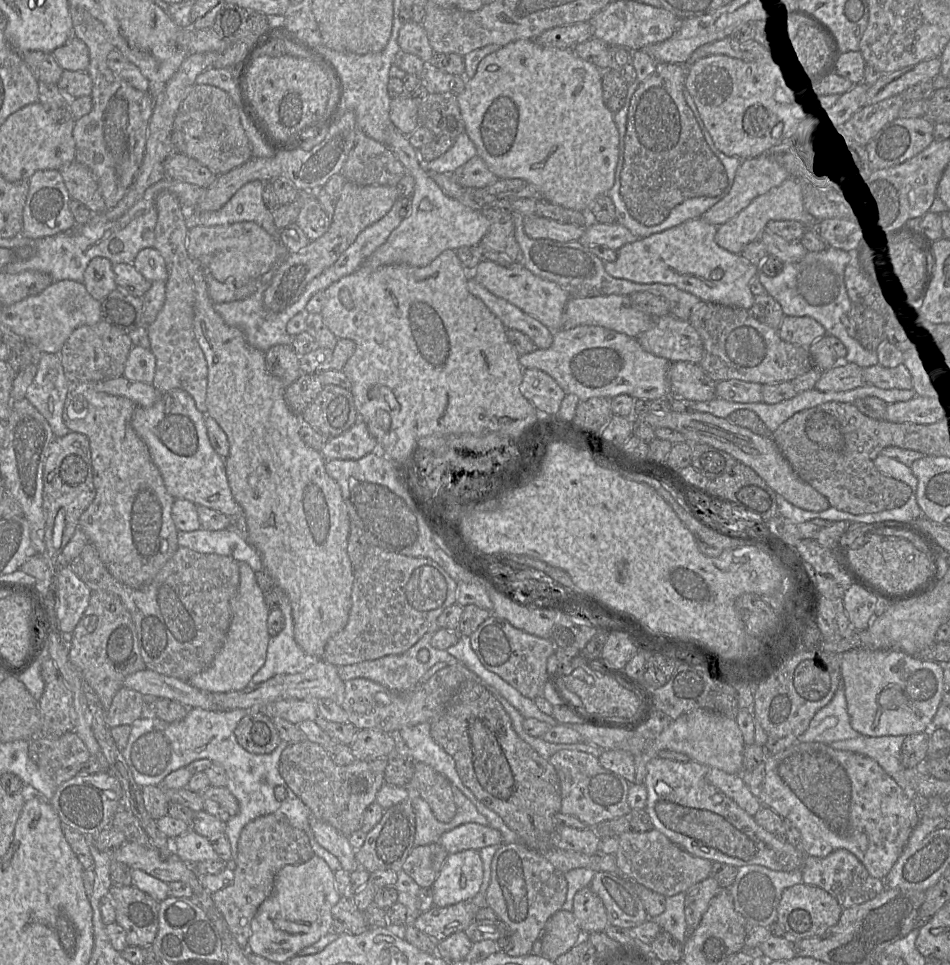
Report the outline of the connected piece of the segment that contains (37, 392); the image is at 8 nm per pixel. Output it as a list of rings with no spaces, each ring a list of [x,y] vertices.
[[[42,353],[34,379],[27,388],[25,399],[46,419],[57,438],[70,432],[62,419],[70,385],[64,375],[59,354]]]

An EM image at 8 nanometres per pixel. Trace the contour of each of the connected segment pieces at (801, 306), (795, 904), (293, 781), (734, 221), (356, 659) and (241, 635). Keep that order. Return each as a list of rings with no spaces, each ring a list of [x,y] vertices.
[[[829,246],[822,251],[808,251],[796,262],[784,263],[782,271],[776,276],[759,272],[758,278],[767,293],[781,305],[785,316],[814,318],[825,328],[827,335],[835,336],[844,344],[847,349],[845,361],[864,369],[878,364],[877,351],[865,349],[856,338],[847,333],[841,322],[841,317],[849,316],[852,307],[844,281],[845,268],[852,262],[853,253]]]
[[[802,883],[786,888],[781,895],[777,908],[777,921],[786,936],[792,940],[802,940],[823,934],[837,924],[843,908],[837,900],[823,889]]]
[[[303,740],[289,743],[283,750],[279,772],[287,786],[310,809],[312,816],[349,837],[362,828],[364,812],[375,802],[377,792],[384,784],[386,766],[387,758],[373,761],[356,760],[349,765],[337,765],[321,745]]]
[[[795,178],[786,179],[780,186],[756,197],[746,208],[724,224],[717,226],[716,243],[734,254],[740,254],[750,242],[759,240],[766,225],[771,220],[796,220],[817,229],[817,220],[807,212],[803,203],[803,185]]]
[[[370,546],[361,565],[354,569],[348,622],[328,640],[320,659],[340,667],[405,653],[426,633],[439,629],[438,617],[447,607],[456,603],[457,585],[443,568],[430,559],[408,557]]]
[[[238,561],[239,586],[237,594],[231,599],[232,618],[225,641],[211,664],[203,671],[193,675],[187,682],[204,692],[232,692],[244,690],[254,674],[264,665],[270,635],[267,629],[269,610],[264,603],[263,592],[258,586],[255,573],[244,561]]]

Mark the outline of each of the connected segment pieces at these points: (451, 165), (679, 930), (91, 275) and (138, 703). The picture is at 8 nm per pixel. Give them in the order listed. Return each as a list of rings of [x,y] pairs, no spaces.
[[[467,132],[460,134],[452,147],[442,156],[427,163],[427,170],[436,173],[453,174],[477,154],[477,148]]]
[[[685,893],[666,897],[663,913],[652,919],[662,930],[667,931],[683,944],[689,935],[684,913]]]
[[[94,257],[87,265],[82,283],[94,299],[101,301],[105,298],[117,288],[111,261],[104,257]]]
[[[121,687],[114,695],[106,711],[109,728],[131,725],[143,715],[143,695],[133,689]]]

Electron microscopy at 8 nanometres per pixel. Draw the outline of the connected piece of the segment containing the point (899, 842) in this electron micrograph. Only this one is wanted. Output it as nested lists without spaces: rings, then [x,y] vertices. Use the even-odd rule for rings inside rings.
[[[799,742],[789,748],[774,755],[768,755],[765,763],[761,763],[752,771],[745,771],[744,768],[739,773],[747,784],[751,792],[760,800],[762,805],[766,805],[776,811],[783,818],[791,820],[801,834],[801,849],[805,856],[826,857],[830,853],[845,849],[854,854],[865,866],[871,876],[877,879],[885,879],[893,865],[898,860],[908,839],[920,820],[920,814],[911,798],[911,793],[904,791],[873,759],[864,755],[846,750],[836,750],[830,744],[823,742]]]

